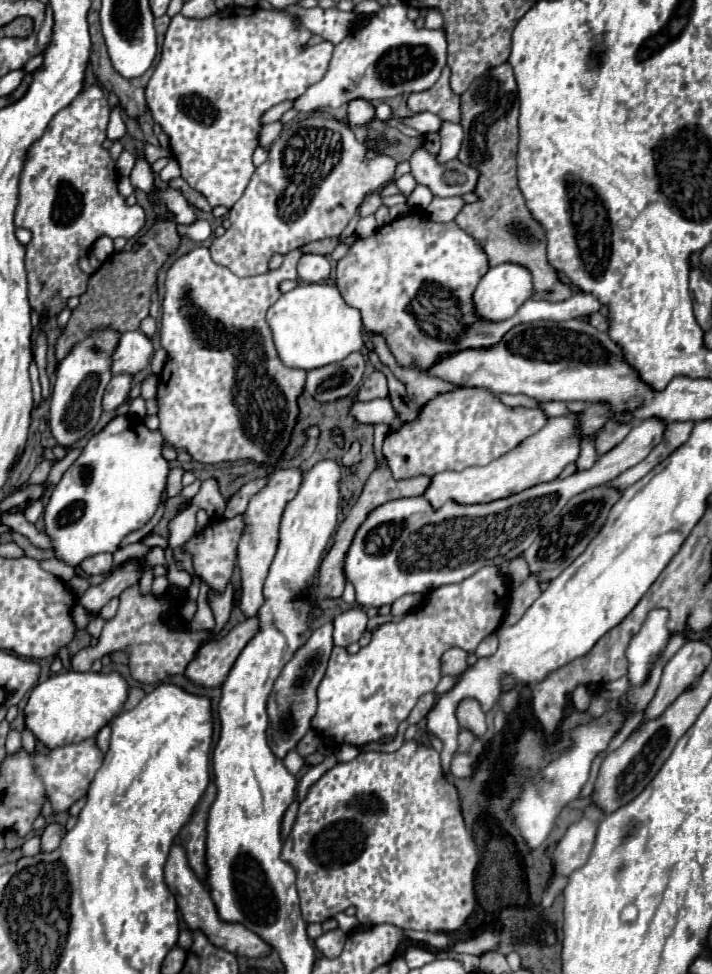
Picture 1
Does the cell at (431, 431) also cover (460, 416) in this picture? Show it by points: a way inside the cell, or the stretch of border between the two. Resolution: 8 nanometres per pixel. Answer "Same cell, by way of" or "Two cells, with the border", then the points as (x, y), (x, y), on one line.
Same cell, by way of (444, 420)

